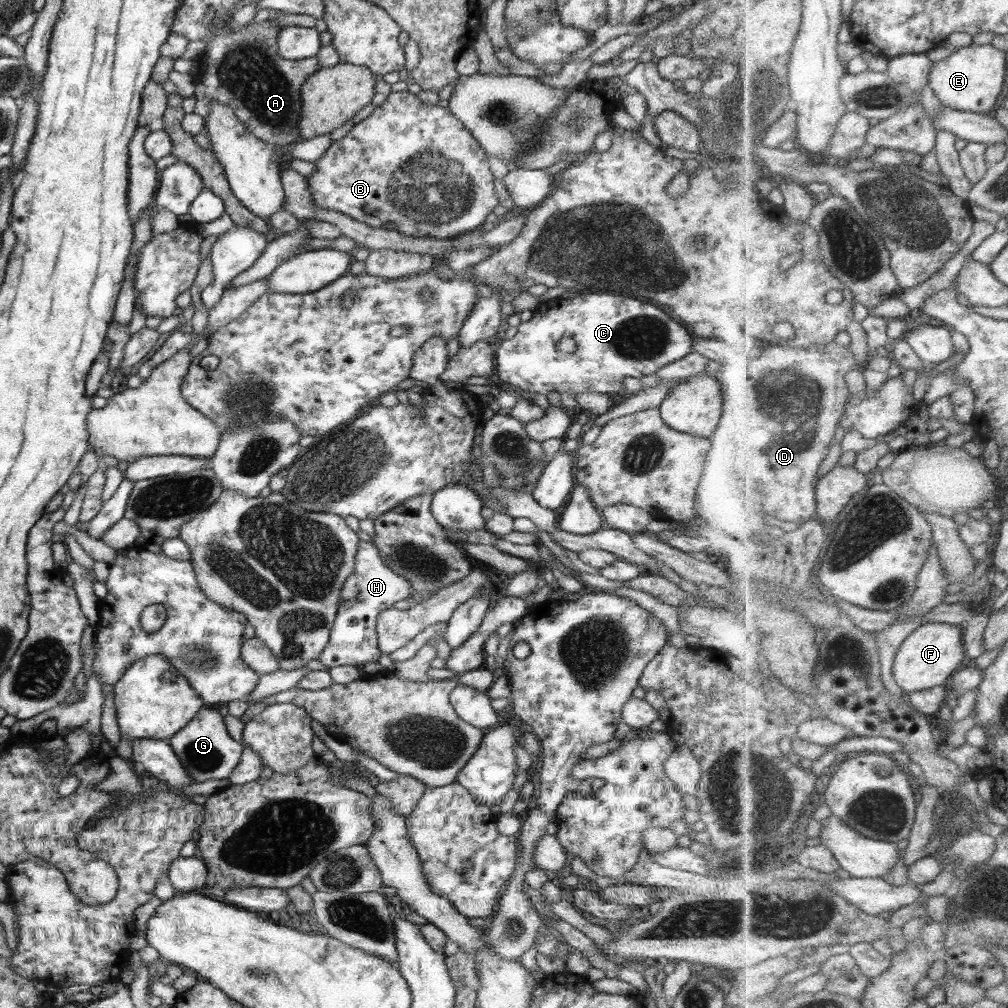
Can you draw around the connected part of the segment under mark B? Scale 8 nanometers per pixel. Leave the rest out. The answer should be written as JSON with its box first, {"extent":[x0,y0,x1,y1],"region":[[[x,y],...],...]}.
{"extent":[306,92,500,239],"region":[[[390,92],[385,102],[339,140],[316,163],[316,172],[306,177],[312,199],[324,207],[363,222],[372,228],[398,231],[406,236],[450,239],[479,230],[486,217],[500,204],[487,154],[472,133],[448,108],[428,105],[414,94]]]}

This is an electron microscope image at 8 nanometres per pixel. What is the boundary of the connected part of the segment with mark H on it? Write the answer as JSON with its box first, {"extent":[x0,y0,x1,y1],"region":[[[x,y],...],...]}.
{"extent":[318,542,412,667],"region":[[[361,542],[355,554],[354,573],[344,582],[340,591],[340,604],[329,633],[326,649],[318,660],[326,666],[352,665],[360,667],[376,662],[381,651],[377,646],[376,622],[382,610],[390,608],[412,596],[412,584],[404,576],[398,576],[385,566],[378,548],[370,542]]]}

